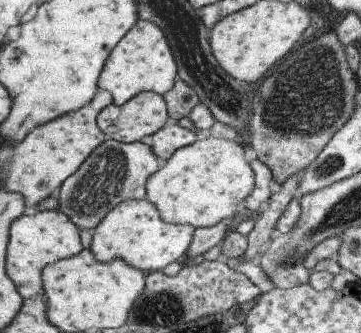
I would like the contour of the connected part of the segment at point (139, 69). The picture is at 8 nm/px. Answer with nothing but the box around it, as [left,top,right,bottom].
[97,20,177,106]

